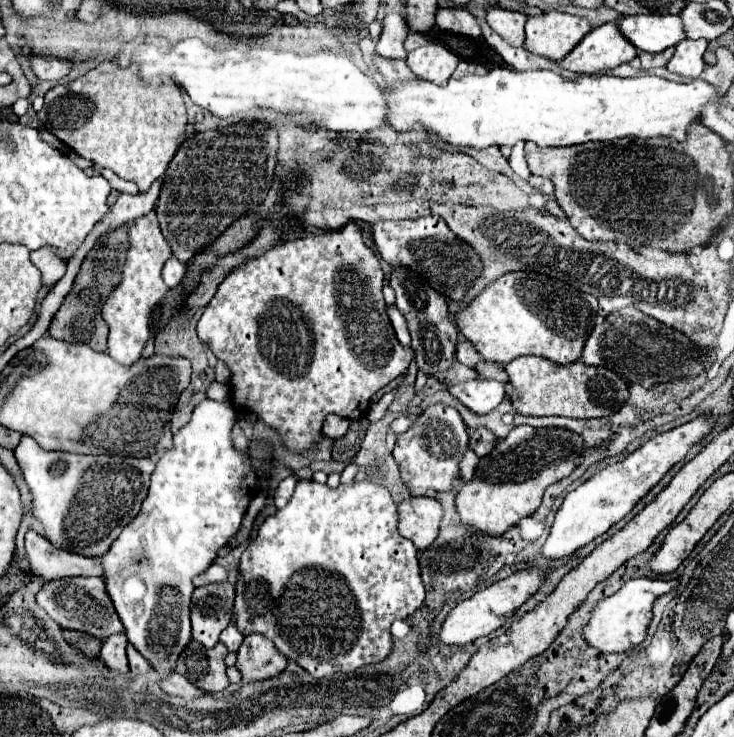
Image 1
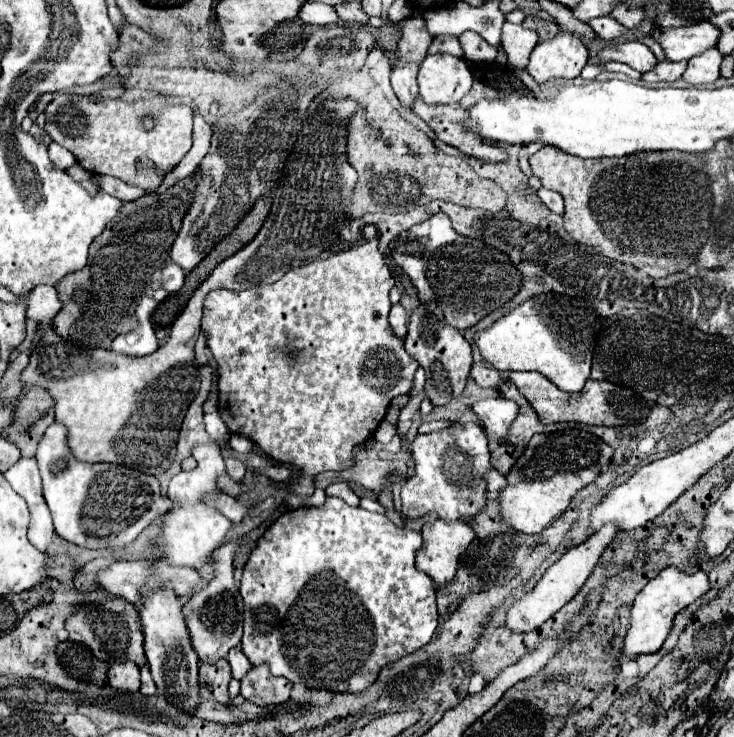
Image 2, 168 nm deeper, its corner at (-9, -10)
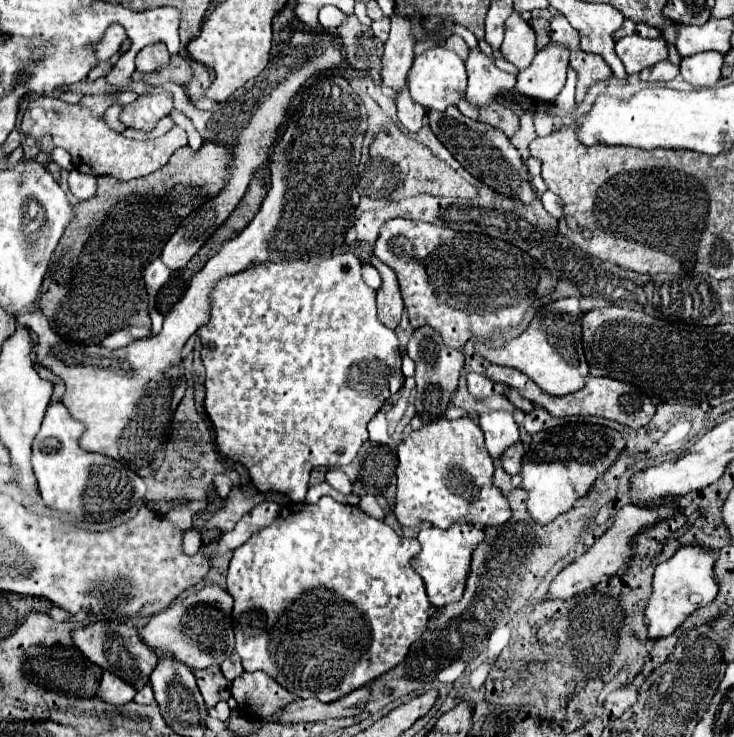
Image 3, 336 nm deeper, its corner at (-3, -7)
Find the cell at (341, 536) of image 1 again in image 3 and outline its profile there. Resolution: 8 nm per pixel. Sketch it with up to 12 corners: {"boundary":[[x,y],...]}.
{"boundary":[[284,507],[234,551],[244,671],[324,703],[426,631],[416,539]]}

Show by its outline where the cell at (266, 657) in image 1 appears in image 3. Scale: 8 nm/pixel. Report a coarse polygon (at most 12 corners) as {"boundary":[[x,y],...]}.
{"boundary":[[262,671],[236,677],[232,697],[252,719],[268,717],[292,693]]}

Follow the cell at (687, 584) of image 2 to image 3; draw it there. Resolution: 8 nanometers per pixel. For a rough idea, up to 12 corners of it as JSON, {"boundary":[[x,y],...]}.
{"boundary":[[682,547],[656,567],[648,639],[712,603],[714,553]]}

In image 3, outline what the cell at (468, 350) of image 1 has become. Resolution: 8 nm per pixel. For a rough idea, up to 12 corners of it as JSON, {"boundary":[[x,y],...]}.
{"boundary":[[466,373],[474,397],[502,395],[506,385],[490,381],[484,373]]}

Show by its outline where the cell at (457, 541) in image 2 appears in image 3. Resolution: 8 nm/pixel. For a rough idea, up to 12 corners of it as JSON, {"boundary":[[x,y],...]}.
{"boundary":[[424,527],[412,565],[434,607],[462,597],[484,529]]}

